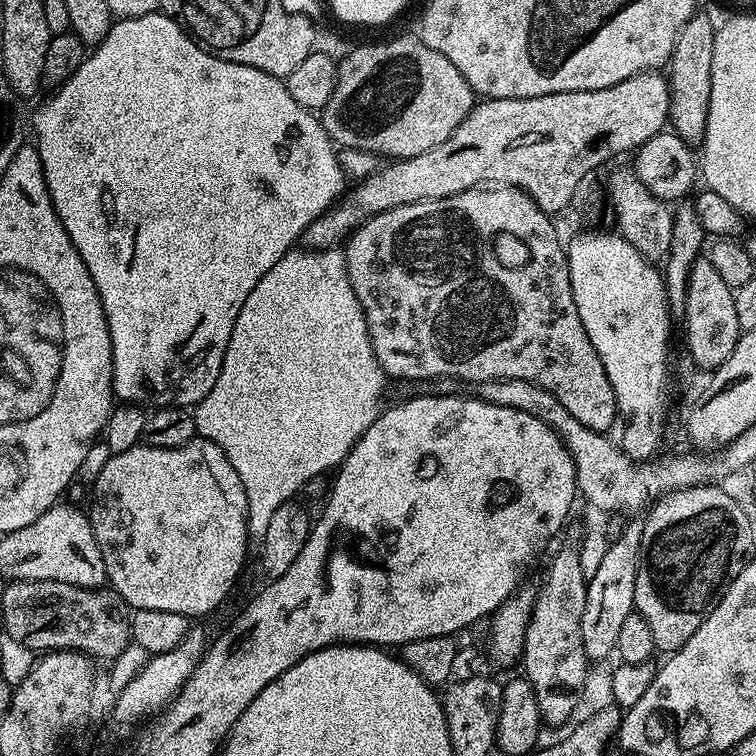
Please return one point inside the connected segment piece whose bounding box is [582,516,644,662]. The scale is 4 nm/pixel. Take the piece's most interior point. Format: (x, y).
(610, 595)

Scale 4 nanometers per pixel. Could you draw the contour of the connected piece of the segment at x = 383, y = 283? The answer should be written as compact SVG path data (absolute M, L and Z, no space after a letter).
M481 186L466 190L462 194L454 194L450 198L423 200L391 208L364 221L348 237L343 254L350 286L364 311L372 349L385 377L397 376L400 380L425 382L441 378L451 378L457 382L522 378L526 382L541 384L543 388L550 390L550 394L554 394L554 398L558 398L558 402L562 402L562 406L566 406L566 410L570 410L570 414L574 414L574 418L578 418L582 426L608 430L612 423L617 423L614 390L610 386L610 378L606 378L606 366L602 366L602 358L598 358L598 350L594 350L594 342L586 338L582 318L578 318L578 306L574 306L574 294L570 286L568 254L562 240L560 244L560 236L556 233L552 220L553 217L543 212L521 188Z

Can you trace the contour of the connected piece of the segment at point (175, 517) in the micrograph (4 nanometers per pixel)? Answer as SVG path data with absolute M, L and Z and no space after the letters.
M193 438L188 444L177 448L159 448L146 443L136 444L130 450L113 452L102 472L91 485L92 488L92 509L87 509L86 515L92 529L94 538L98 542L98 550L102 554L104 563L104 574L107 583L113 592L120 595L121 600L128 605L129 609L135 610L170 610L170 614L182 614L189 618L195 616L208 616L228 595L244 568L244 556L249 555L248 550L248 517L243 503L236 501L228 494L221 478L215 468L208 460L206 454L207 441L202 438Z

